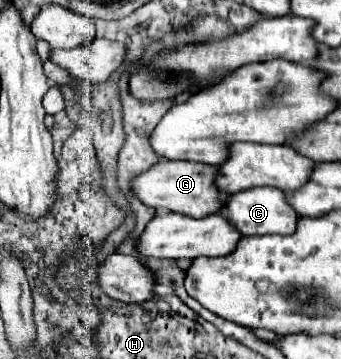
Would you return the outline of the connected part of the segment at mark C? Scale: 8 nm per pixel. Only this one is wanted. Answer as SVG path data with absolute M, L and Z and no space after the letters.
M253 187L249 191L241 191L237 195L227 197L225 217L243 233L243 235L291 235L297 229L297 211L289 207L285 193L273 187Z

